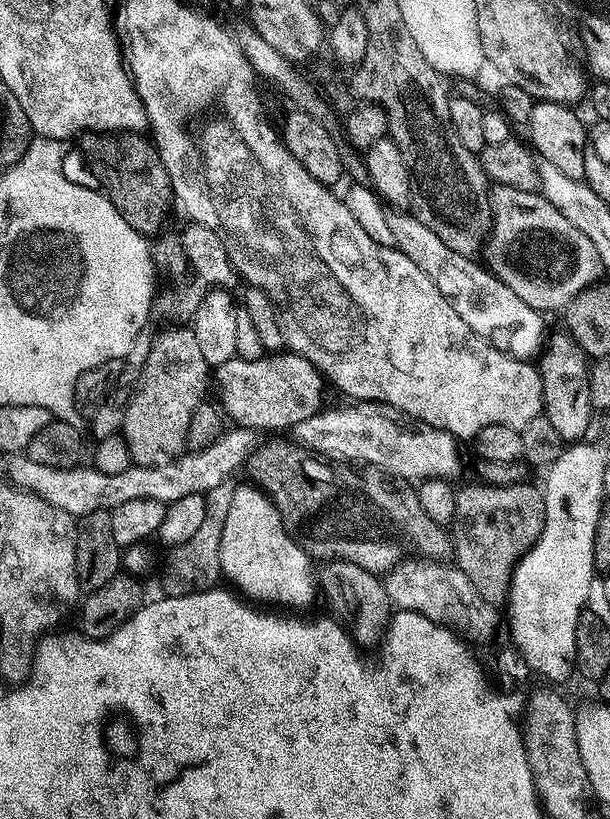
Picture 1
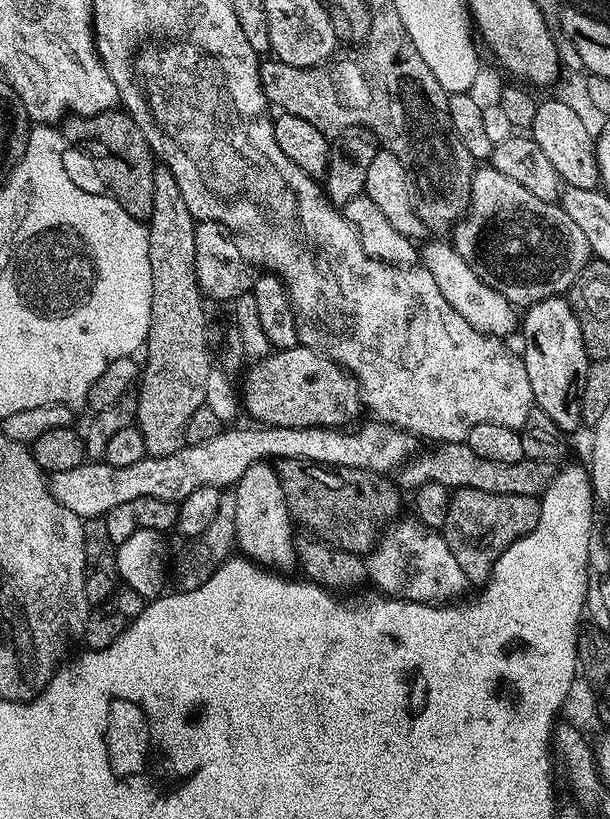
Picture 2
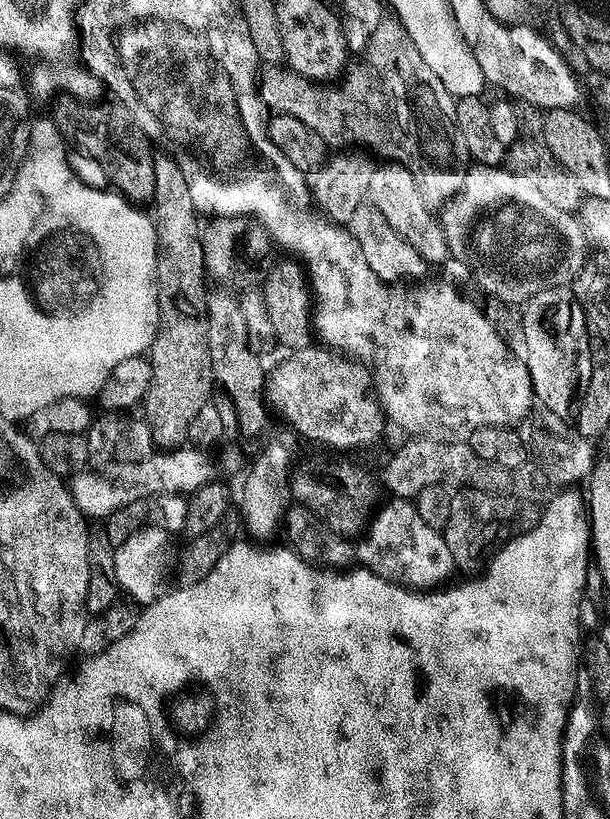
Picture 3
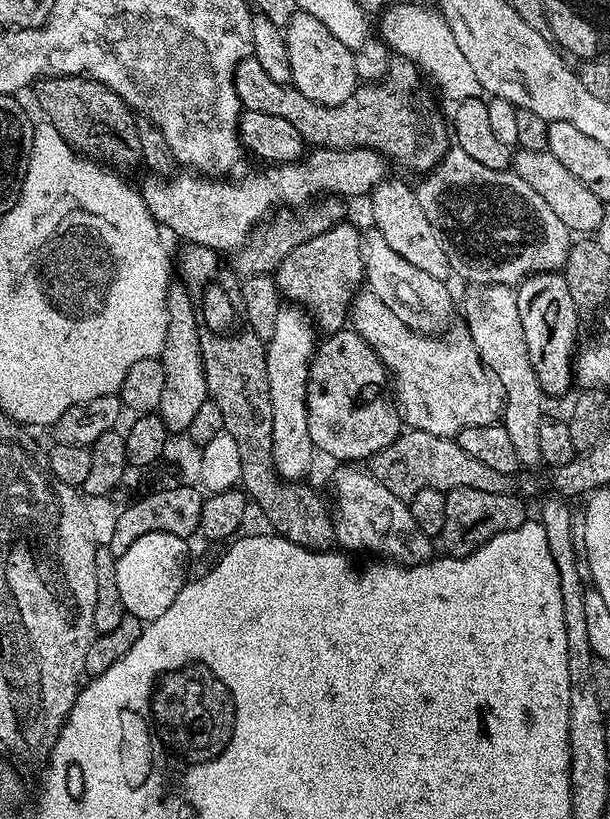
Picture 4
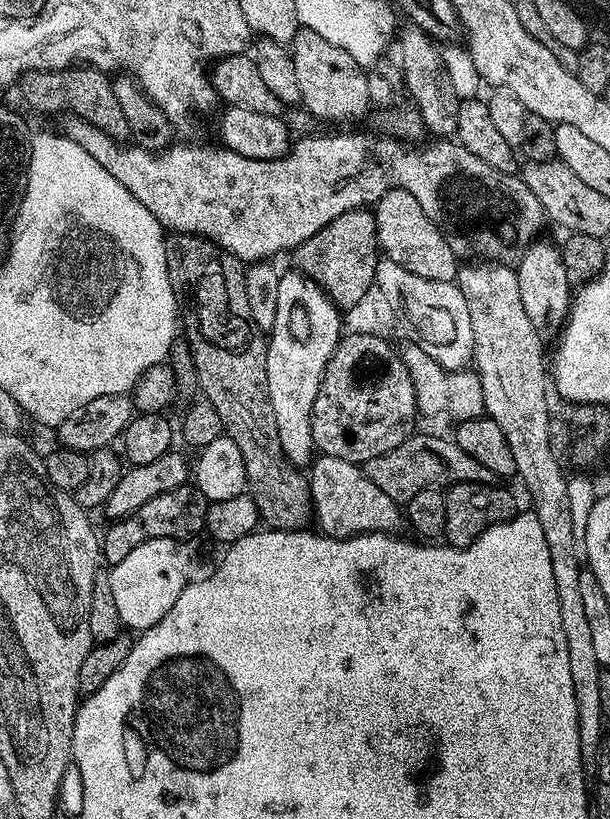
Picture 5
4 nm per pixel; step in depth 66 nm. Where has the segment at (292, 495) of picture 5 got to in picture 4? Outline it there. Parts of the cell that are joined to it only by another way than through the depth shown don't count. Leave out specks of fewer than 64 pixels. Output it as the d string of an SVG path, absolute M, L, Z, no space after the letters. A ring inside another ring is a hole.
M185 243L180 252L180 260L184 264L208 264L204 268L205 276L183 277L182 283L195 296L196 323L198 324L198 342L202 346L202 366L206 374L208 395L222 410L224 430L230 434L238 444L240 455L240 484L247 497L258 504L263 516L273 527L277 535L284 536L295 545L312 551L329 551L336 541L333 530L331 511L327 503L323 502L319 494L303 481L286 481L279 477L273 462L274 446L274 418L270 406L270 386L266 374L266 344L254 332L250 315L246 312L240 293L241 281L231 271L220 272L216 263L222 260L221 253L215 248L207 248L201 244Z

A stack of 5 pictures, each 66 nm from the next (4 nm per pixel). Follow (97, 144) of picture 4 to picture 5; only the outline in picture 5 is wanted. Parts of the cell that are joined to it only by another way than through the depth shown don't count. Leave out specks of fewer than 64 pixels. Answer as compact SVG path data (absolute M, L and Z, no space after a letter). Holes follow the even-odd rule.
M73 66L62 70L49 72L26 72L18 81L20 96L36 112L60 112L65 108L65 113L80 117L81 120L90 122L98 130L110 134L114 140L121 142L129 139L126 114L122 114L122 106L118 106L118 98L114 98L114 86L109 73L100 71L91 66Z

